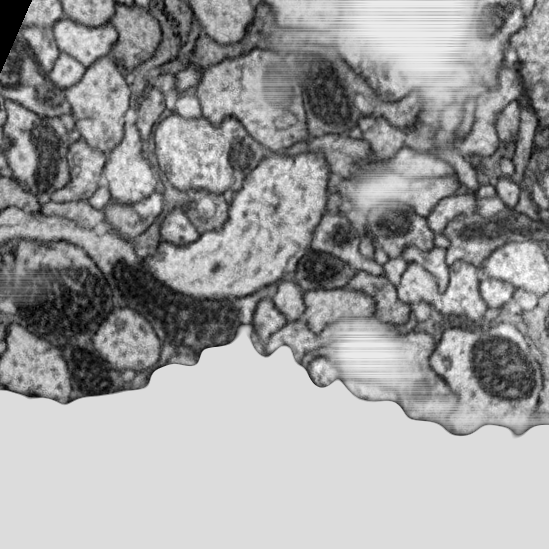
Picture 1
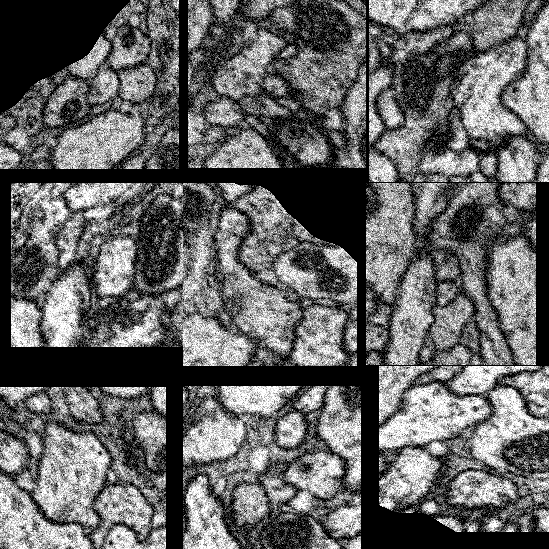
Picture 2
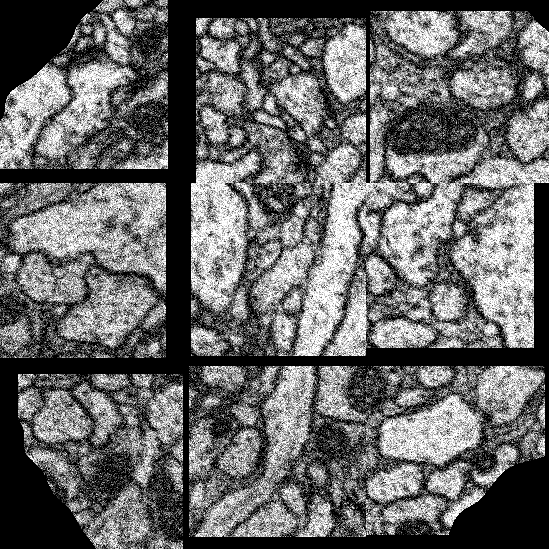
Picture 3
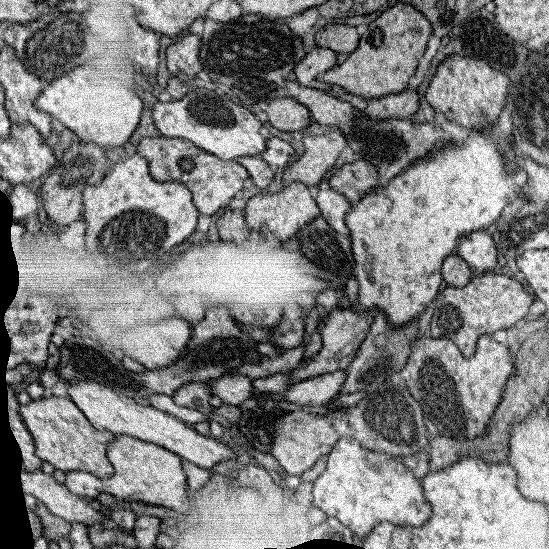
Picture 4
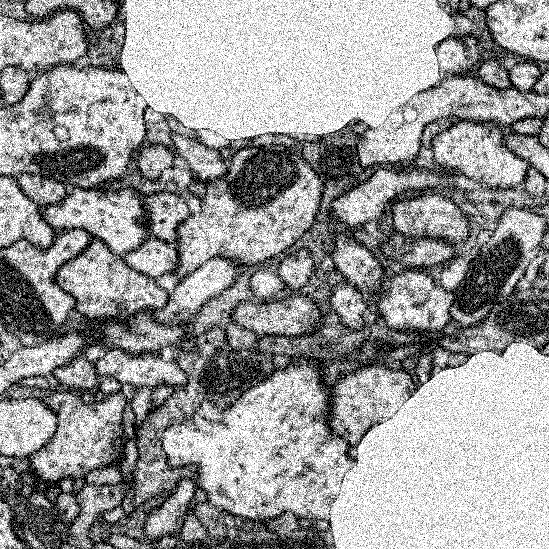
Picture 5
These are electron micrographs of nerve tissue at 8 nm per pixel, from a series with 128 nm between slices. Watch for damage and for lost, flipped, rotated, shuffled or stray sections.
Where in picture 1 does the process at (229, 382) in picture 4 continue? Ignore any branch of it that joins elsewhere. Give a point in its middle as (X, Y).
(490, 206)

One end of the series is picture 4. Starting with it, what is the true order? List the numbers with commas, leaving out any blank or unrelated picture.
4, 1, 2, 3, 5

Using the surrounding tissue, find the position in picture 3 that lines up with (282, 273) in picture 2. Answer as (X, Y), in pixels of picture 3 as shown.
(93, 478)

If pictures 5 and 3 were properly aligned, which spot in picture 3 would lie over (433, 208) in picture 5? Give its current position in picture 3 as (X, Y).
(241, 462)

